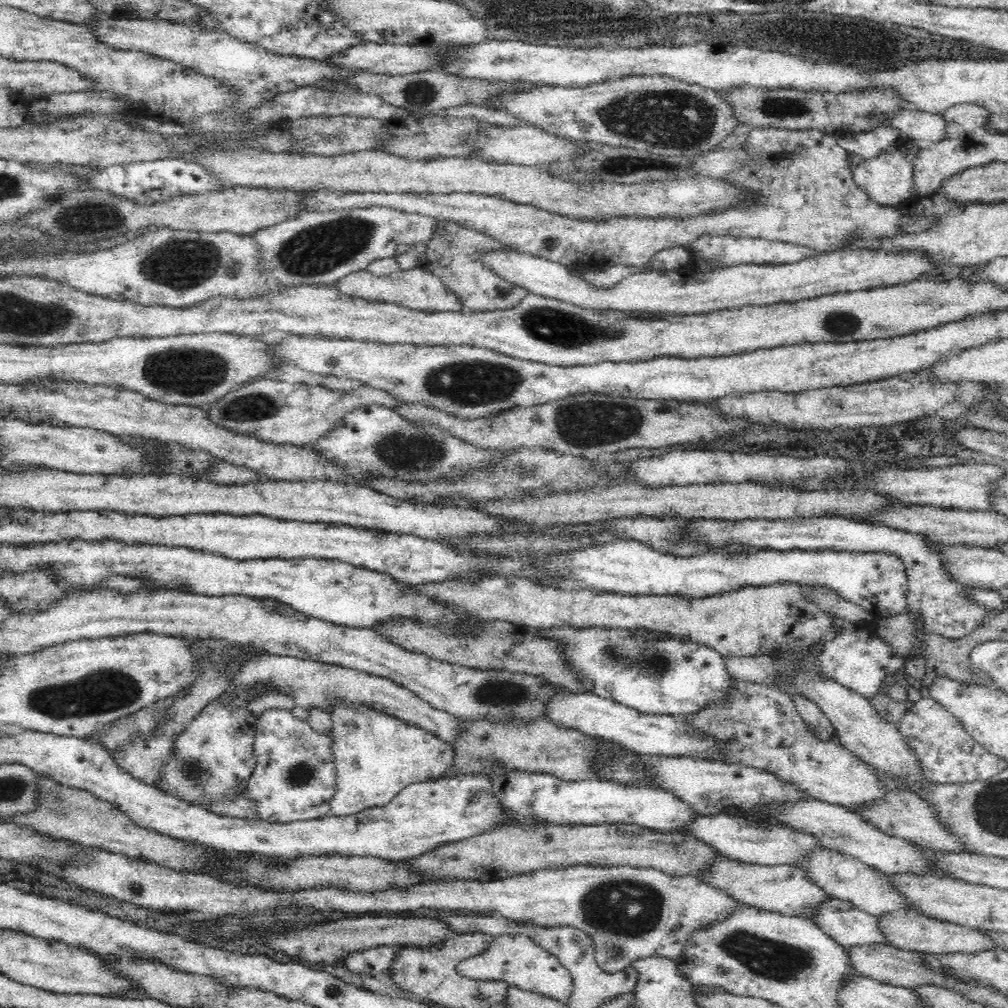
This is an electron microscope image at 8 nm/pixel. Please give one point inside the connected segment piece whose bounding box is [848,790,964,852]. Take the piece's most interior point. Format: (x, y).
(903, 814)

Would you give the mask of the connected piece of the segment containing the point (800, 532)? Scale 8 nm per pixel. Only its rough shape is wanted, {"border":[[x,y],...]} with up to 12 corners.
{"border":[[846,517],[686,519],[670,543],[889,552],[923,627],[962,638],[991,615],[930,542]]}

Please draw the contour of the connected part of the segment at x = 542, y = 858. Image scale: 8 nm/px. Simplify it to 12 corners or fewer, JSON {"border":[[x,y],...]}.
{"border":[[506,824],[401,861],[504,880],[574,865],[697,876],[717,852],[639,824]]}

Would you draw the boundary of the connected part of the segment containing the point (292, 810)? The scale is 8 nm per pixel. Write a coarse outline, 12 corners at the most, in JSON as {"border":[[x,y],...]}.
{"border":[[290,710],[258,718],[244,782],[261,818],[327,816],[332,730]]}

